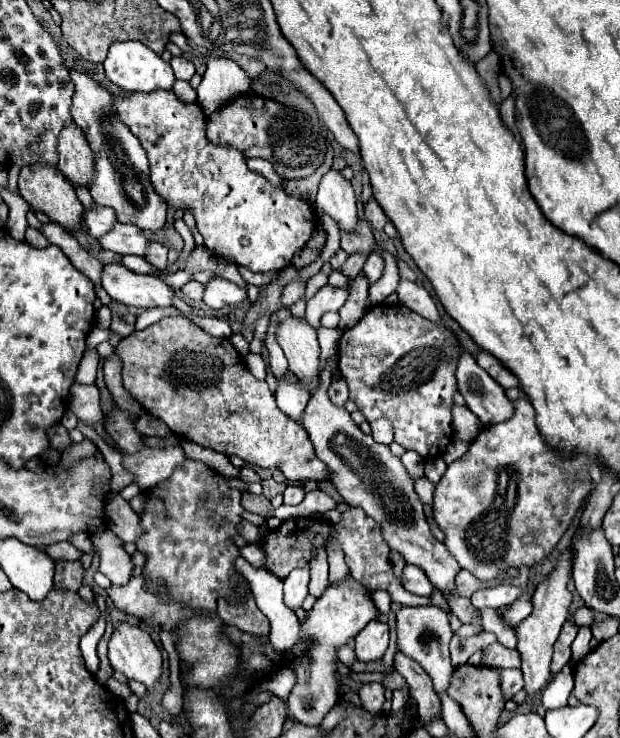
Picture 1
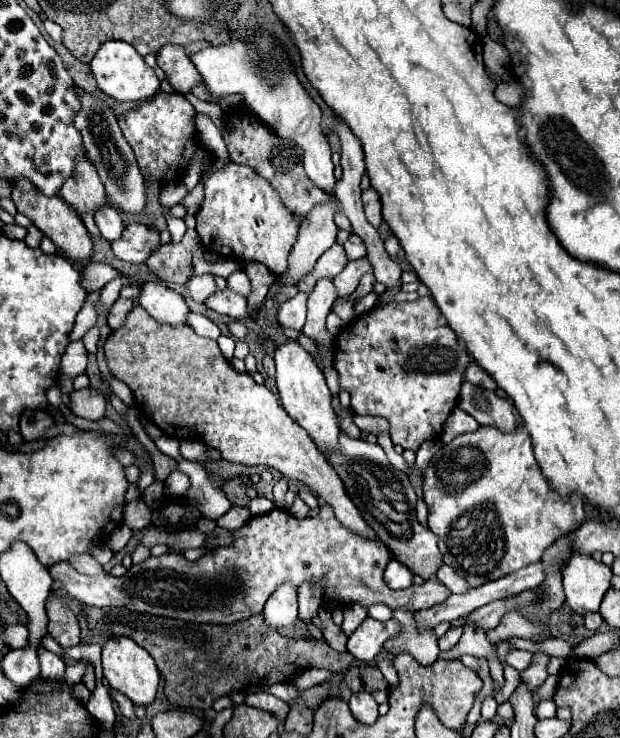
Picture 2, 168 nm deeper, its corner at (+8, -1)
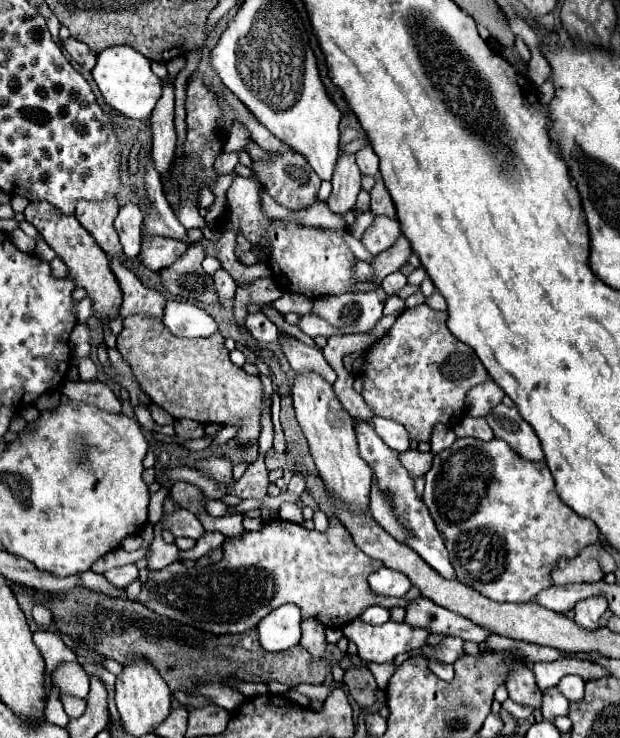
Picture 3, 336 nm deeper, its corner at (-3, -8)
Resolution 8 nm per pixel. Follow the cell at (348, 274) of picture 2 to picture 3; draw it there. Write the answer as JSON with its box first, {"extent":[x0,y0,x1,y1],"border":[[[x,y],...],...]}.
{"extent":[369,236,411,284],"border":[[[399,236],[395,246],[391,246],[387,252],[381,252],[379,256],[373,258],[373,262],[371,262],[373,276],[369,282],[381,284],[385,276],[389,276],[391,272],[397,272],[407,262],[409,254],[411,254],[411,244],[407,242],[405,236]]]}

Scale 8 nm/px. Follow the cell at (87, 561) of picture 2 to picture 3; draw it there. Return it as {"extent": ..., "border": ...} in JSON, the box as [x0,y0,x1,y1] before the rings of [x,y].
{"extent":[103,564,137,588],"border":[[[129,564],[129,566],[113,568],[113,570],[107,570],[103,576],[107,578],[107,582],[115,584],[117,588],[125,588],[125,586],[129,586],[137,578],[137,566]]]}

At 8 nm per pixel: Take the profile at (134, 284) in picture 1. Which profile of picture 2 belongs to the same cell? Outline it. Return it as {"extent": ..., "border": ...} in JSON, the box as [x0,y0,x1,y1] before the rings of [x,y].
{"extent":[138,281,188,325],"border":[[[154,281],[144,283],[138,295],[138,303],[158,321],[166,325],[186,325],[188,323],[188,305],[182,295],[172,291],[170,287]]]}

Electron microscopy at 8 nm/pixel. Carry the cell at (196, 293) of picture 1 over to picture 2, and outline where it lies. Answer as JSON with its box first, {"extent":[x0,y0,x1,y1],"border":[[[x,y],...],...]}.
{"extent":[186,273,216,303],"border":[[[212,273],[194,275],[186,285],[190,289],[192,299],[198,301],[198,303],[202,303],[202,301],[206,301],[216,291],[216,277]]]}

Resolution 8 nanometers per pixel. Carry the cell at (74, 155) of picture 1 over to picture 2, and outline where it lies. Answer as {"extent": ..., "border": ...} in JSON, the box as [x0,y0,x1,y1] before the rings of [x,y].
{"extent":[60,161,106,213],"border":[[[78,161],[76,173],[62,185],[60,197],[78,213],[96,213],[106,205],[104,185],[88,161]]]}

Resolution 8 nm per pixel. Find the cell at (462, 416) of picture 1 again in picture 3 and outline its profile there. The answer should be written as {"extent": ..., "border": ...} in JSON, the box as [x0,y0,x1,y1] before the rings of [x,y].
{"extent":[453,416,493,440],"border":[[[463,416],[453,430],[455,430],[457,438],[467,438],[467,436],[479,438],[479,440],[491,440],[491,438],[493,438],[493,430],[491,430],[489,424],[485,422],[485,418]]]}

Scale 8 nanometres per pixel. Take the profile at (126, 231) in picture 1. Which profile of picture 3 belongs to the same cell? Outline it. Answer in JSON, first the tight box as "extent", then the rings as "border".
{"extent":[141,236,187,272],"border":[[[147,236],[141,240],[141,264],[153,272],[159,272],[161,268],[171,266],[183,252],[187,244],[175,238],[159,238],[159,236]]]}

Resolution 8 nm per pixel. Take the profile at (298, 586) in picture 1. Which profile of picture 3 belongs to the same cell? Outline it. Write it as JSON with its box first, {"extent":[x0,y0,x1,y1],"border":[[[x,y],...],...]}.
{"extent":[257,604,301,650],"border":[[[283,604],[265,616],[257,630],[259,642],[265,650],[287,650],[301,640],[301,608],[297,608],[297,604]]]}

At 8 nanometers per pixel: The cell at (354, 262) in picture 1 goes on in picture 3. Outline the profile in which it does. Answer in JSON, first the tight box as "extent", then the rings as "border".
{"extent":[361,216,401,256],"border":[[[377,216],[373,224],[367,228],[367,232],[363,234],[361,242],[369,254],[377,256],[379,252],[385,252],[387,248],[391,248],[391,244],[395,244],[399,236],[401,236],[401,228],[395,218]]]}

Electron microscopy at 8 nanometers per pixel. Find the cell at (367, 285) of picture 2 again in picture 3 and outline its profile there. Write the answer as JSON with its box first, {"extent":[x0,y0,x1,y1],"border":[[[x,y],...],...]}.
{"extent":[315,286,383,334],"border":[[[381,286],[365,294],[351,294],[351,302],[345,302],[345,294],[321,296],[315,298],[315,312],[345,334],[369,332],[383,316],[383,300]]]}

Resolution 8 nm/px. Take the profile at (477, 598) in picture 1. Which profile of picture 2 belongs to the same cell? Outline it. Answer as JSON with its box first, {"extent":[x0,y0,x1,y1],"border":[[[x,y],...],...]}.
{"extent":[436,563,470,593],"border":[[[442,563],[442,565],[440,565],[440,569],[438,569],[436,577],[438,577],[438,581],[440,581],[440,583],[444,583],[452,593],[464,593],[464,591],[468,591],[468,589],[470,589],[470,587],[468,587],[468,583],[466,583],[464,579],[460,579],[460,577],[456,575],[456,571],[454,571],[452,567],[448,567],[446,563]]]}

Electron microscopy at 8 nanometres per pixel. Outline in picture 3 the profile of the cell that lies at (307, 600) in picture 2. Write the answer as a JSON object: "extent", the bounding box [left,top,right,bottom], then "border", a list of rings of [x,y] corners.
{"extent":[301,618,327,660],"border":[[[307,618],[307,620],[303,620],[301,628],[303,628],[301,646],[307,648],[315,660],[323,658],[323,650],[325,650],[325,644],[327,644],[325,626],[321,626],[319,620],[315,620],[315,618]]]}

